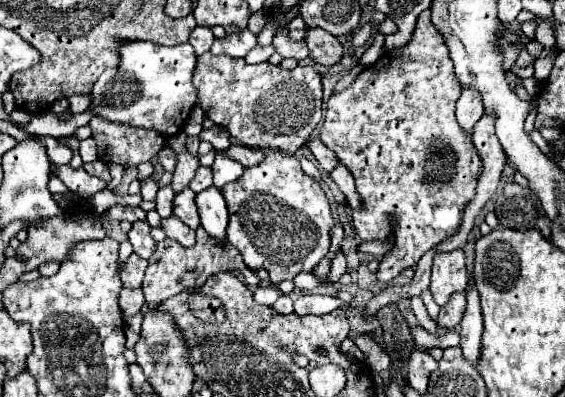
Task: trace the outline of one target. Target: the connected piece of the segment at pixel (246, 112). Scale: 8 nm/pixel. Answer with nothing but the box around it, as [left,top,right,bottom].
[193,53,321,155]

